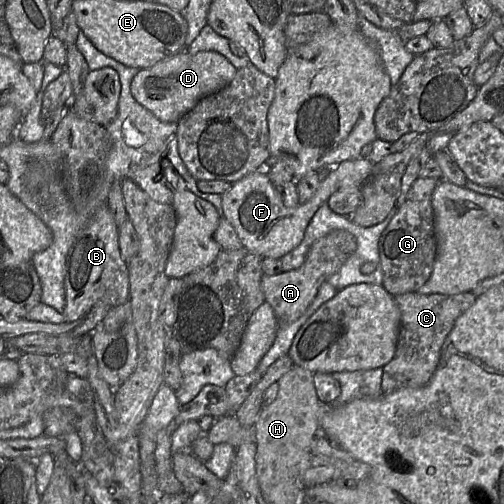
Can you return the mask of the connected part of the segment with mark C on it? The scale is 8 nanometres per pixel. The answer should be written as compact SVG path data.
M468 291L453 295L408 292L396 295L394 299L401 314L400 330L395 355L382 368L382 394L389 394L400 388L422 387L430 381L439 364L446 337L456 320L477 298Z

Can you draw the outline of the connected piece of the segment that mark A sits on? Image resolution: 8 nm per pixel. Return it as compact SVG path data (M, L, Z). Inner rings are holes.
M333 230L313 243L299 268L272 276L263 275L261 289L265 302L273 308L279 327L295 321L305 312L316 297L321 284L327 282L327 279L341 268L356 249L357 242L354 235L346 230Z

